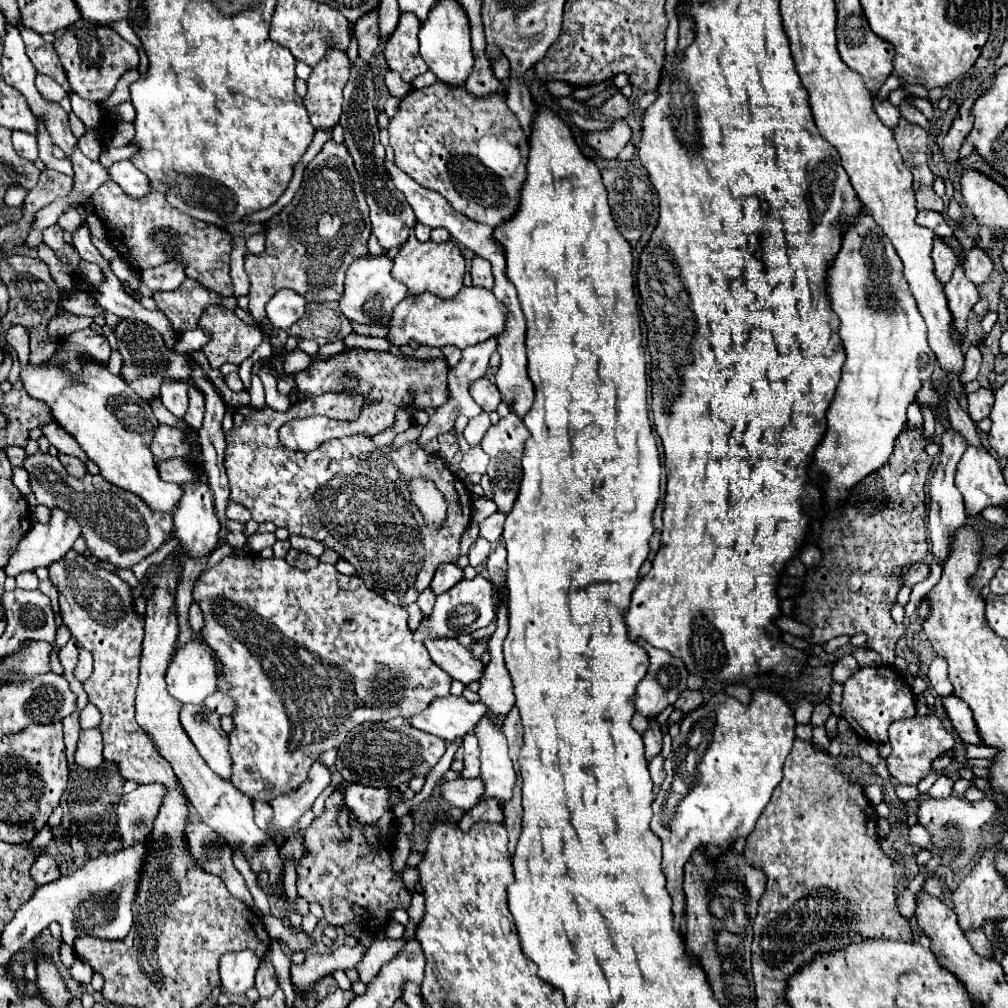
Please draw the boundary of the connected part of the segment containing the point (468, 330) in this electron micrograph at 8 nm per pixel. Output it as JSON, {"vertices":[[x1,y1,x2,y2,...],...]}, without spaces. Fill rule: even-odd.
{"vertices":[[471,285,463,287,459,295,451,301,443,301,429,293,417,297,407,295,393,311,393,319,389,321,391,327,389,339,395,345,405,345,413,339,419,345,431,345,431,347,455,345,459,349,465,349,491,337,499,337,505,329,505,321,507,321,505,305,489,289]]}

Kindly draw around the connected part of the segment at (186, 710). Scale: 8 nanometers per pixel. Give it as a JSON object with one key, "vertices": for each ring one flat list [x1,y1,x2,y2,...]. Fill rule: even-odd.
{"vertices":[[183,705,181,725,207,765,219,777,231,781,229,735,221,729,221,717,203,705]]}

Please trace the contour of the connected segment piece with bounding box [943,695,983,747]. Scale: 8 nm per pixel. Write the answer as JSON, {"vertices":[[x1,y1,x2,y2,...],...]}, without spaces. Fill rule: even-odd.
{"vertices":[[947,695,947,697,943,697,943,707,947,709,947,715,949,715,957,735,965,743,981,747,983,741,979,739,979,735,975,731,975,719,973,719,971,709,965,705,965,701,959,701,959,697,955,697,955,695]]}

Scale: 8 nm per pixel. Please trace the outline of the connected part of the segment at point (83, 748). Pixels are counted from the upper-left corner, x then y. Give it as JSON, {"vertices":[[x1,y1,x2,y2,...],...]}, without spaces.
{"vertices":[[83,729,75,751,75,765,83,769,95,769,103,761,105,759,103,759,103,743,99,729]]}

